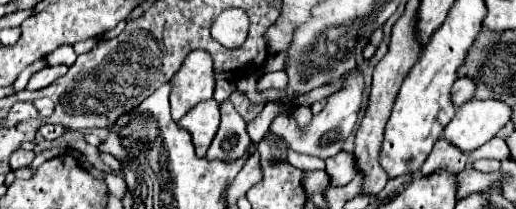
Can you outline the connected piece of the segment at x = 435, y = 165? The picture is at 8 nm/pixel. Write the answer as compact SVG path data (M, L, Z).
M439 139L439 143L435 143L431 155L419 169L419 175L427 177L427 175L433 175L441 169L457 175L465 169L465 165L467 165L467 155L463 151L459 151L457 147L453 147L451 143L447 143L445 139Z

